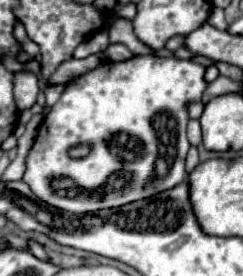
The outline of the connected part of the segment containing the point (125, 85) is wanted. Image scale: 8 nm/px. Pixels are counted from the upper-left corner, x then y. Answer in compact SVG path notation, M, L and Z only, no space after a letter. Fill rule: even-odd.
M133 56L123 62L105 62L93 68L69 82L47 120L43 120L27 156L23 182L31 186L39 200L73 214L119 208L181 184L187 178L185 158L191 148L187 140L189 104L201 100L205 88L205 68L193 60L181 60L175 56ZM117 134L125 134L129 146L115 148L113 138Z

